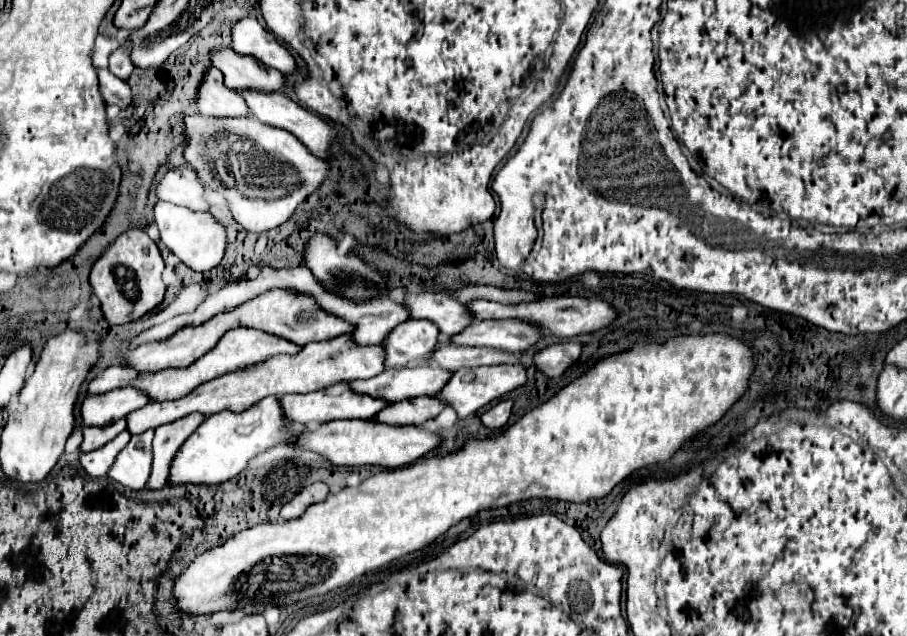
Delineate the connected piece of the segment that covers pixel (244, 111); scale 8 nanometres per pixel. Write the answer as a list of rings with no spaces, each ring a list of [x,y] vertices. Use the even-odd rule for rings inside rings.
[[[213,65],[205,69],[203,79],[197,87],[197,109],[201,115],[213,115],[213,117],[249,115],[245,99],[225,87],[221,71],[217,71],[217,67]]]

